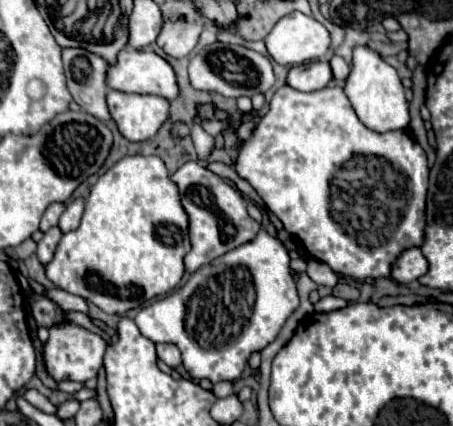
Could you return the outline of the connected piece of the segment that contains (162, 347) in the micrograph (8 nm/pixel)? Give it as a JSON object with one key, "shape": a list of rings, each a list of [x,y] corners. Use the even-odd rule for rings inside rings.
{"shape":[[[156,344],[158,348],[158,358],[162,362],[166,362],[168,366],[176,368],[182,364],[182,356],[180,356],[180,350],[174,346],[174,344]]]}

